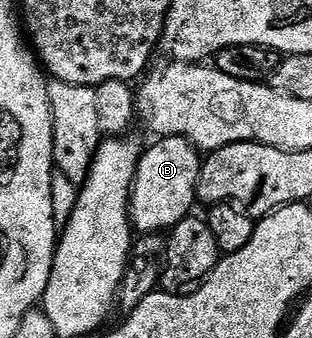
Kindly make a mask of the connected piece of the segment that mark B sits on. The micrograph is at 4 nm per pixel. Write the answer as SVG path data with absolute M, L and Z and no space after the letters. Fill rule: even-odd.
M166 135L155 140L152 148L145 150L138 161L136 176L132 182L132 196L128 202L128 215L132 226L140 233L167 233L178 221L189 218L193 214L192 206L197 206L196 186L200 176L201 152L189 139L177 135Z

